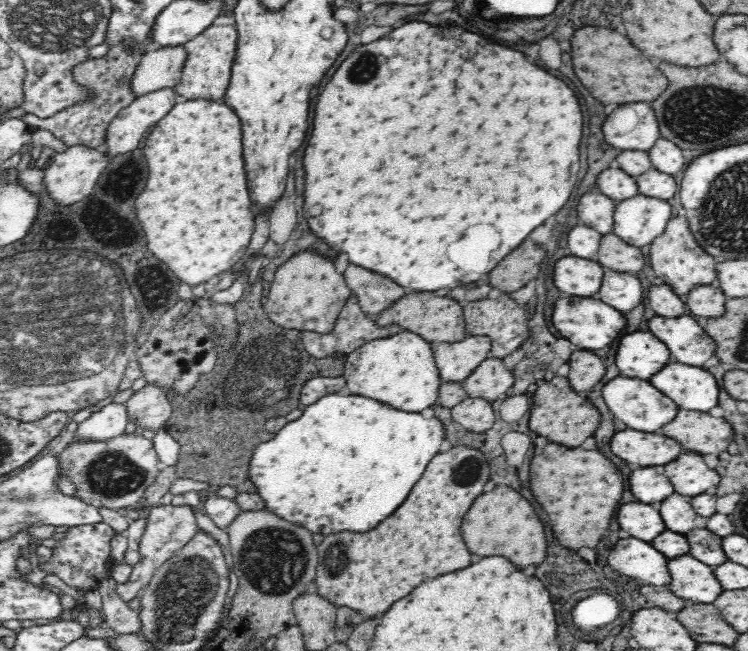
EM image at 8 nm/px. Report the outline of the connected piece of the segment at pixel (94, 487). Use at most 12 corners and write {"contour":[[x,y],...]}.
{"contour":[[140,432],[59,454],[85,503],[143,502],[162,469]]}

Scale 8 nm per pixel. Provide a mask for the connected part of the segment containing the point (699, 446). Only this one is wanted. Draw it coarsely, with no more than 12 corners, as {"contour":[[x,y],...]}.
{"contour":[[680,410],[662,434],[698,454],[726,450],[732,428]]}

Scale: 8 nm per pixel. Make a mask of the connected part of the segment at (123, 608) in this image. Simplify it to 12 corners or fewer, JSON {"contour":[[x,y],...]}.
{"contour":[[112,576],[97,590],[105,625],[118,635],[140,631],[138,611],[118,596]]}

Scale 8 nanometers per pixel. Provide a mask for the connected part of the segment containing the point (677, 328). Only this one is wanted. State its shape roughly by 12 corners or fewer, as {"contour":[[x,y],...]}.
{"contour":[[655,314],[648,328],[676,362],[702,367],[716,343],[692,315]]}

